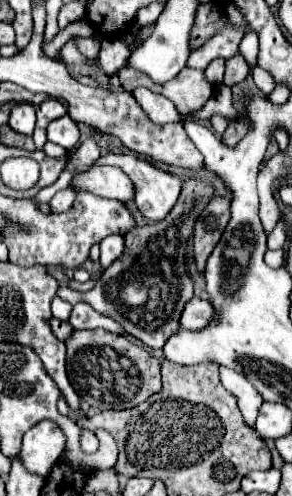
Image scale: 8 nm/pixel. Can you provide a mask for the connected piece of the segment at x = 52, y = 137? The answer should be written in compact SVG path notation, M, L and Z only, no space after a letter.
M63 116L47 126L47 138L49 142L63 146L65 150L73 150L79 142L79 128L69 116Z

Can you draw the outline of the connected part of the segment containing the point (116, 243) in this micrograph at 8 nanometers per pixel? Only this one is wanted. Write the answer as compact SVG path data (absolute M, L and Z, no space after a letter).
M107 236L105 240L99 242L101 246L101 266L109 268L111 262L115 262L121 252L125 252L125 244L123 244L123 236Z

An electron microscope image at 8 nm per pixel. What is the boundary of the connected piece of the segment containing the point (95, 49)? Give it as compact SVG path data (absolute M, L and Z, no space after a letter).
M73 36L75 38L75 44L77 44L77 48L79 48L79 52L85 56L85 58L97 58L97 54L99 54L99 42L97 40L93 40L93 38L81 38L81 36Z

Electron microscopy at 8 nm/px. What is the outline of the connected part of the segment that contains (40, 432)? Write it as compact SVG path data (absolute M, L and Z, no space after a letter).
M43 420L41 424L35 424L31 430L27 430L17 458L21 460L25 470L47 480L49 468L53 468L53 464L59 460L63 446L65 436L61 428L49 420Z

